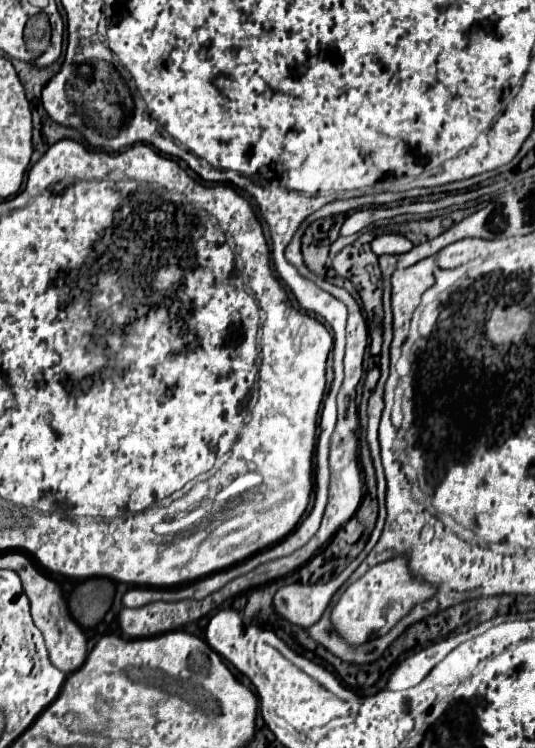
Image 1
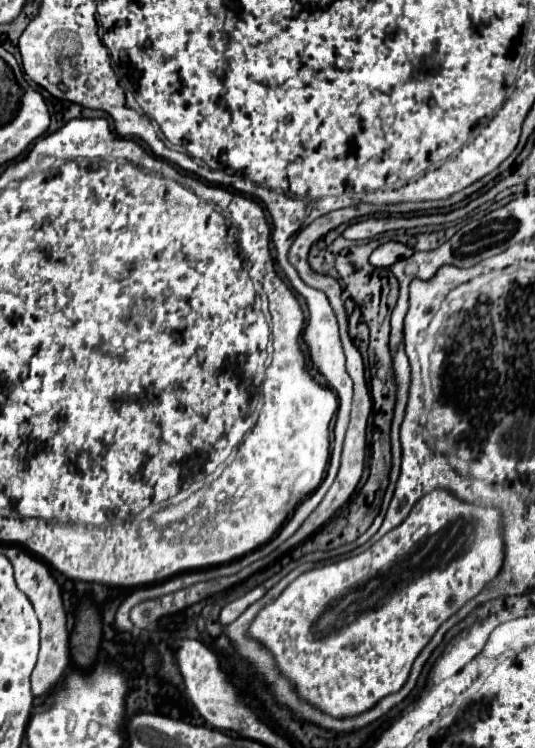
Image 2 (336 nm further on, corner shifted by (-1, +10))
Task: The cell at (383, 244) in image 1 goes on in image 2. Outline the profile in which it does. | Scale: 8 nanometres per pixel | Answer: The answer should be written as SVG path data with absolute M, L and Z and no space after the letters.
M386 242L386 244L380 244L374 252L372 252L372 256L370 256L370 262L374 264L374 266L378 266L378 268L388 268L388 266L392 266L396 260L400 260L400 258L408 258L408 256L412 256L414 254L414 250L412 248L408 248L406 244L402 244L402 242Z

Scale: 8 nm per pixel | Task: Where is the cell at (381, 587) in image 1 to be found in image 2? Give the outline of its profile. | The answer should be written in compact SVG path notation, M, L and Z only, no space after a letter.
M436 490L418 500L410 516L366 552L298 576L272 604L258 612L248 634L276 656L280 670L296 684L302 698L332 716L354 716L400 690L400 684L410 674L410 664L438 626L500 572L502 558L500 512L496 508L464 504L450 492Z

